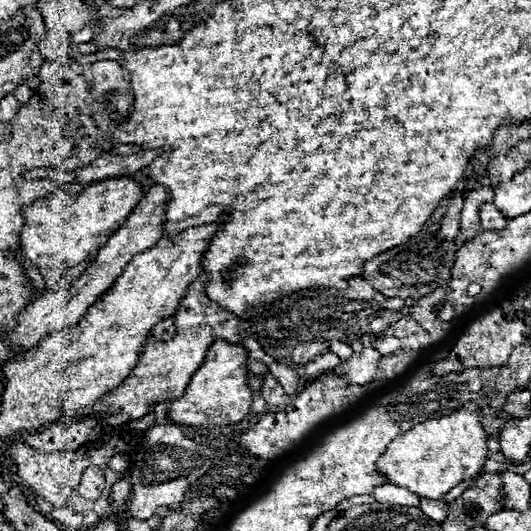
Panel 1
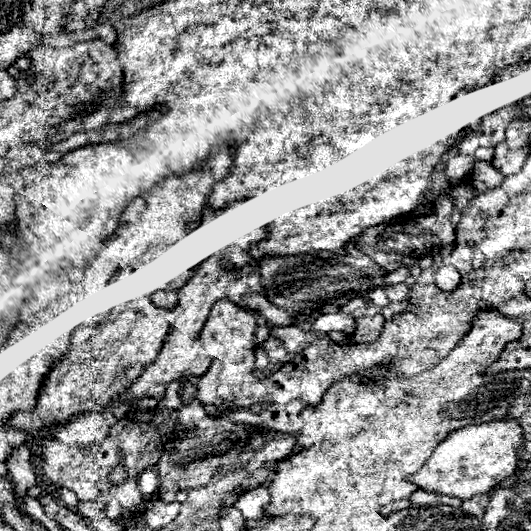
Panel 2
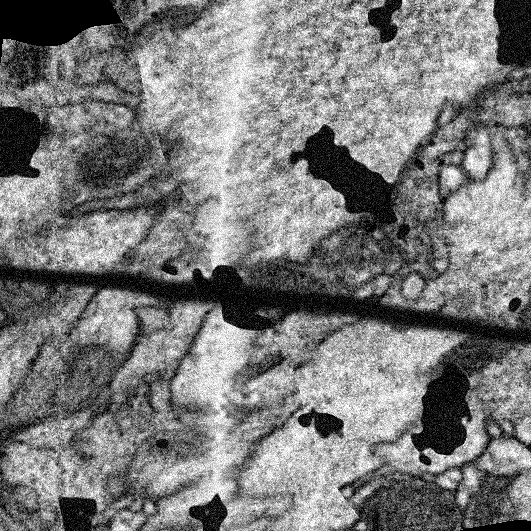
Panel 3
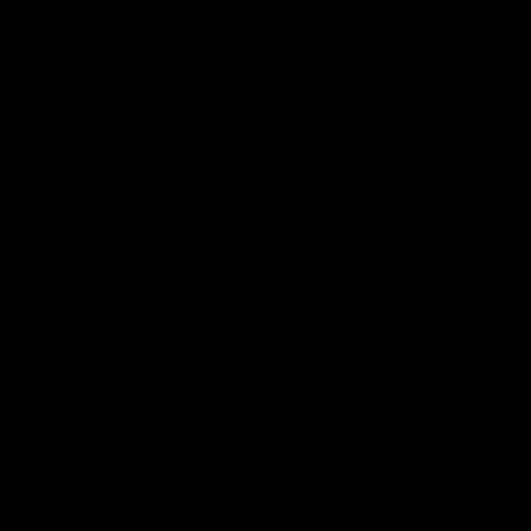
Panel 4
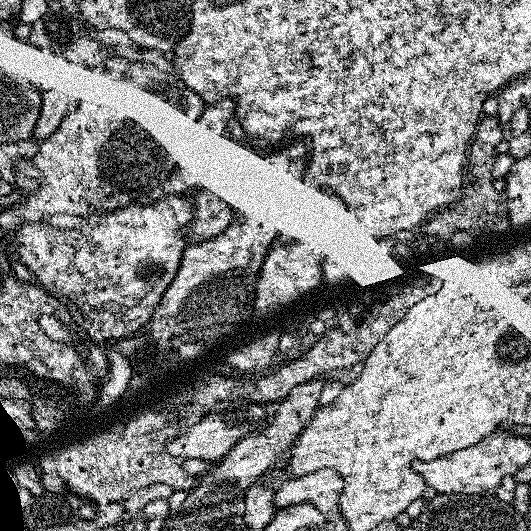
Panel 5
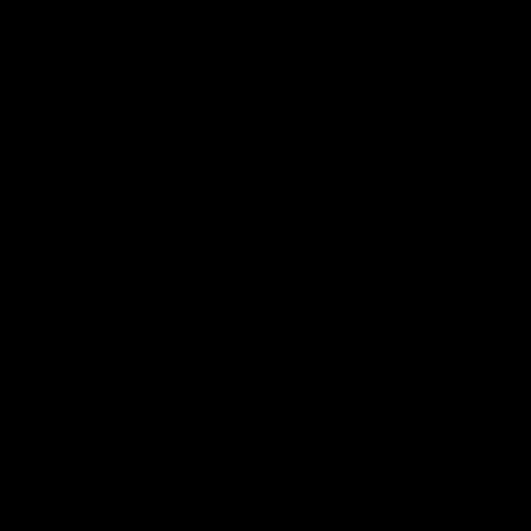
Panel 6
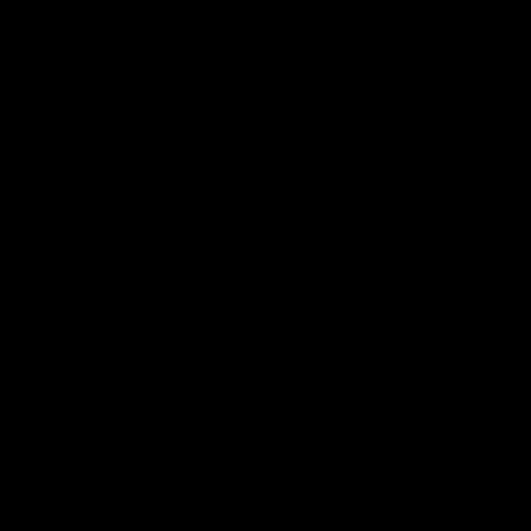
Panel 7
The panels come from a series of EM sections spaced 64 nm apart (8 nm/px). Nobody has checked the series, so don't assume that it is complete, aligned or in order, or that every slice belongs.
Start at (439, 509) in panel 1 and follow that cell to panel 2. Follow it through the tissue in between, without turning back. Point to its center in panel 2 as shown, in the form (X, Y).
(477, 507)

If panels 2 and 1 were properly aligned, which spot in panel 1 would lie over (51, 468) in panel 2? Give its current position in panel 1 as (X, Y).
(21, 472)

